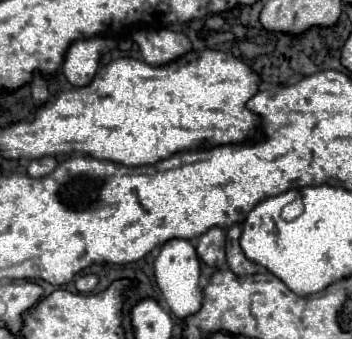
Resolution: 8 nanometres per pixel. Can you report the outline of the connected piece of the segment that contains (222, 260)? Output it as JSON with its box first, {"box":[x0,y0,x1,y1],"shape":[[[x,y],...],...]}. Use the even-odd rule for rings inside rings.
{"box":[196,226,226,268],"shape":[[[216,226],[216,228],[210,228],[206,234],[202,234],[196,242],[198,256],[212,268],[222,268],[226,264],[224,238],[226,238],[224,228]]]}

